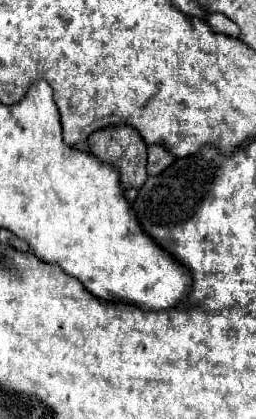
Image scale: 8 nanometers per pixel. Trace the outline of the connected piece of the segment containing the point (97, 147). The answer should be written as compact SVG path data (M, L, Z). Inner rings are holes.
M117 124L95 130L89 136L89 148L99 160L113 164L121 172L121 186L125 190L141 188L147 180L147 144L135 128Z

